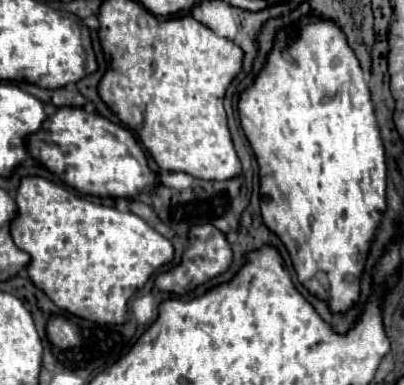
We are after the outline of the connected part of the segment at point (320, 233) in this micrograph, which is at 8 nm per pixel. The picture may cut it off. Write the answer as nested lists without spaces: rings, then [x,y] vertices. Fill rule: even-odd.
[[[314,16],[302,18],[298,40],[294,40],[294,42],[278,40],[276,42],[272,54],[268,56],[268,64],[258,74],[254,86],[250,86],[248,90],[244,90],[240,94],[238,112],[240,112],[242,130],[260,164],[260,208],[262,208],[264,224],[286,246],[290,260],[294,264],[294,270],[296,270],[298,282],[308,292],[312,292],[318,300],[324,300],[332,312],[346,312],[346,310],[354,308],[354,304],[360,300],[360,276],[364,272],[370,244],[380,228],[382,212],[386,208],[386,160],[384,160],[384,146],[382,146],[382,138],[380,138],[376,116],[374,116],[374,106],[370,100],[370,90],[368,90],[368,84],[364,82],[362,68],[360,68],[352,48],[346,42],[344,32],[330,20],[322,20],[322,18],[314,18]]]

